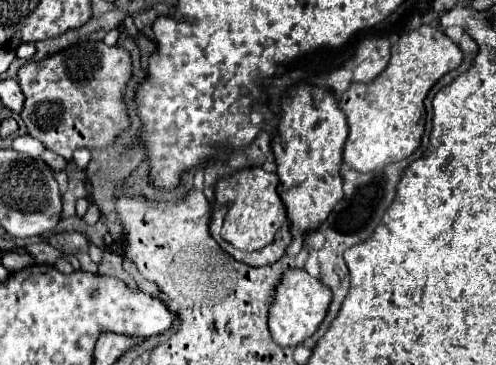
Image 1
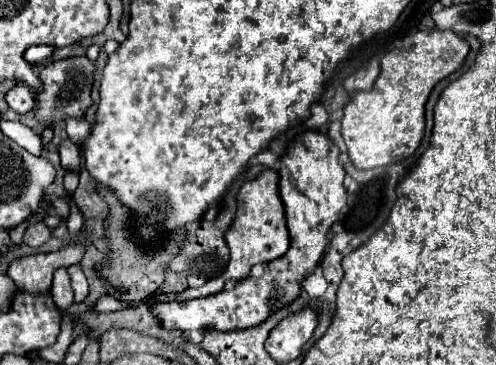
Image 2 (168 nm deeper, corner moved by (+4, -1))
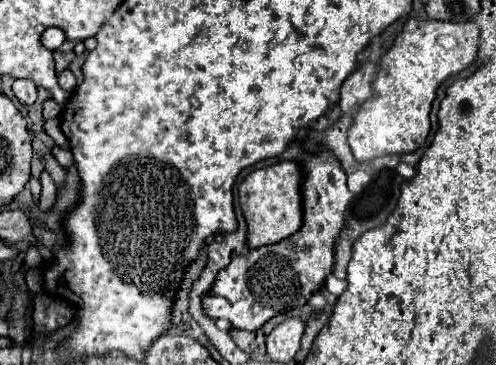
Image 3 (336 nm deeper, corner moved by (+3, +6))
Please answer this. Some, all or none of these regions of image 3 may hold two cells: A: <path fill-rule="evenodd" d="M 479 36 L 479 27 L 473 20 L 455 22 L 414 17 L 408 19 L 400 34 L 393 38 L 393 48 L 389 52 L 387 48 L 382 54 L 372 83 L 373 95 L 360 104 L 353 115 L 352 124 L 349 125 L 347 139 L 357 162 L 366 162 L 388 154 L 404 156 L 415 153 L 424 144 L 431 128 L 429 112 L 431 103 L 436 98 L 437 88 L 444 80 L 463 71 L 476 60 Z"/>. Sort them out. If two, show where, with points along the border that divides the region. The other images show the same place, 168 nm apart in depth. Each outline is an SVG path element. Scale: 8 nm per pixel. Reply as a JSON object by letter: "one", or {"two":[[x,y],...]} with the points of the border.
{"A":"one"}

